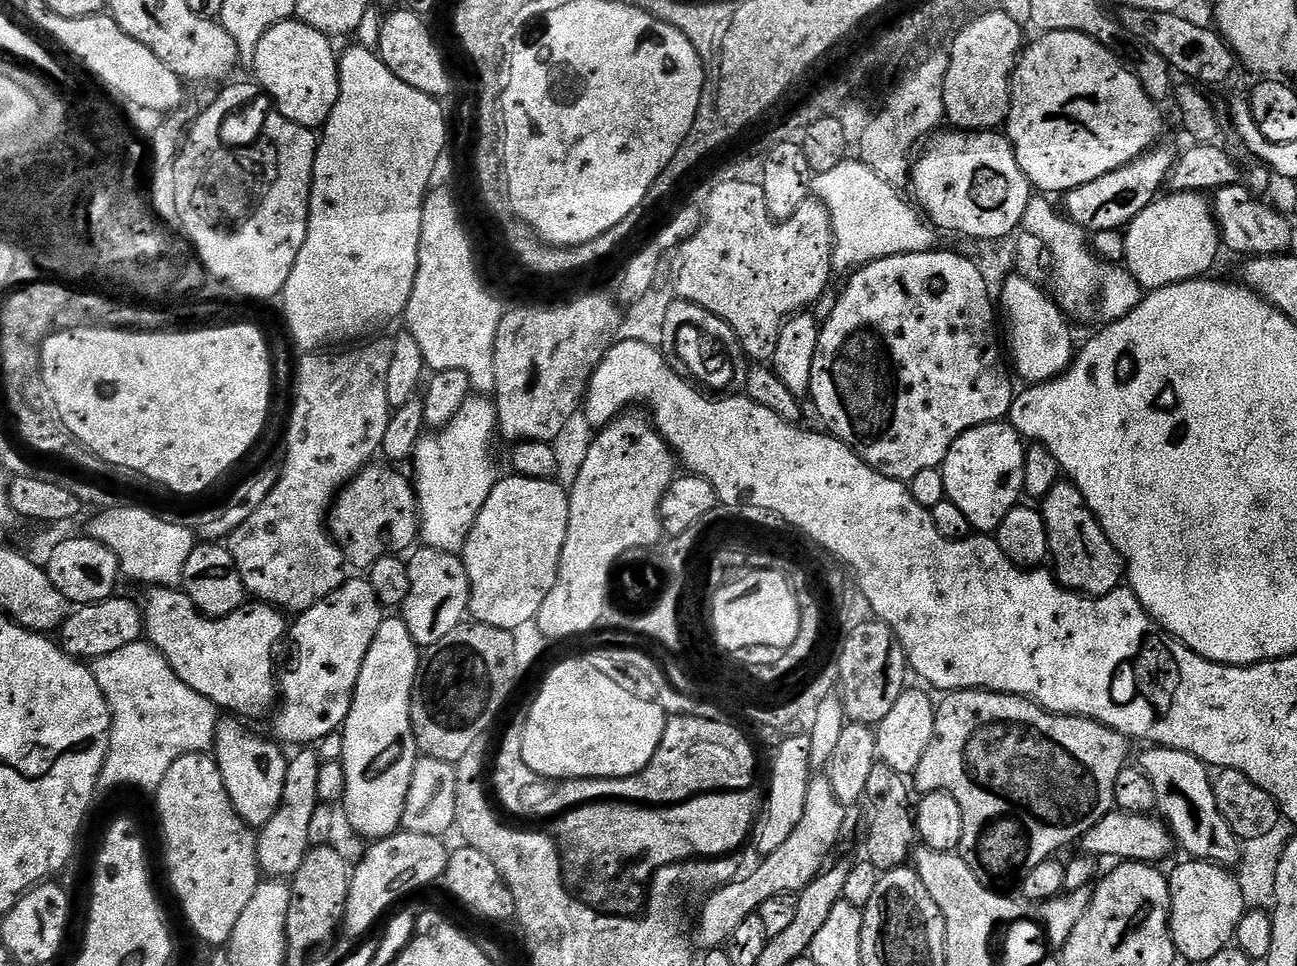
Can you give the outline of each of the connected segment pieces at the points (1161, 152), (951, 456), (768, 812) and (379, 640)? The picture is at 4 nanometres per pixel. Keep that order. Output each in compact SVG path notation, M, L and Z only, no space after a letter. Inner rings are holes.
M1160 142L1149 148L1147 152L1143 152L1134 162L1130 162L1126 166L1122 166L1118 170L1114 170L1086 186L1075 188L1066 193L1063 197L1064 206L1062 205L1062 208L1066 216L1066 211L1068 211L1069 218L1076 223L1075 227L1088 234L1095 234L1102 230L1114 230L1115 228L1123 229L1138 214L1142 214L1142 210L1146 210L1146 206L1153 204L1161 195L1162 189L1167 185L1168 175L1176 165L1178 155L1177 149L1174 150L1170 145L1164 143Z
M1008 422L983 424L977 428L966 430L966 434L959 436L954 442L954 446L950 446L942 465L944 481L946 482L946 499L954 502L954 506L958 506L958 510L962 510L962 514L966 514L970 526L977 533L995 533L1002 518L1006 518L1006 514L1010 514L1010 510L1021 503L1024 491L1025 451L1025 441Z
M807 734L792 736L780 744L776 757L772 760L772 781L768 784L768 801L763 801L762 811L754 824L754 840L761 857L769 856L782 846L797 829L805 809L808 787L814 777L810 766L810 738Z
M394 615L385 618L378 634L374 634L374 642L370 642L366 662L362 662L362 674L358 674L350 714L342 729L342 763L346 774L342 816L368 842L393 836L401 827L403 808L418 759L412 733L412 691L422 652L414 638L410 638L406 622Z

